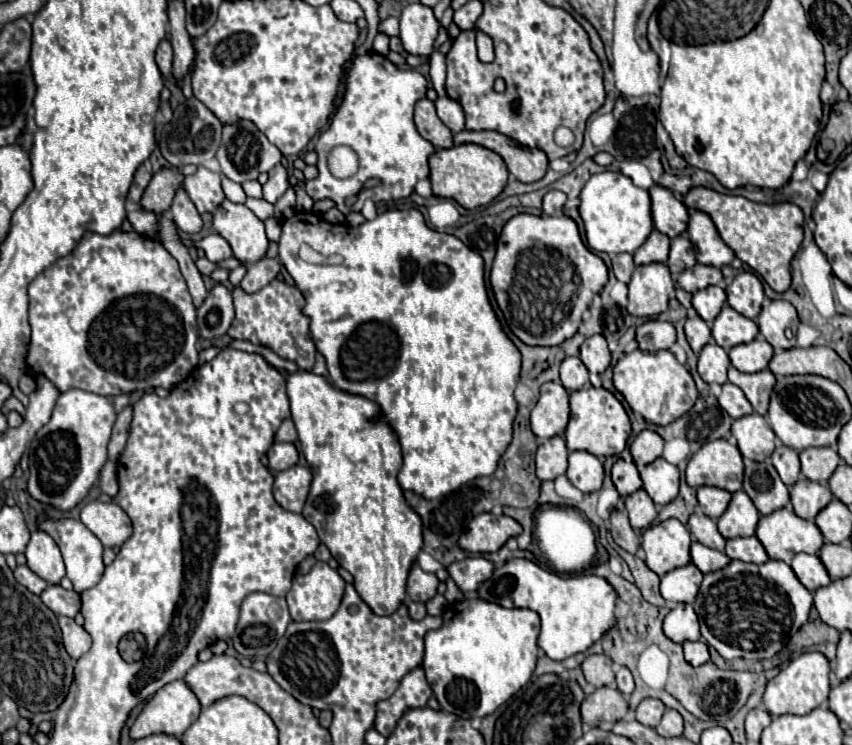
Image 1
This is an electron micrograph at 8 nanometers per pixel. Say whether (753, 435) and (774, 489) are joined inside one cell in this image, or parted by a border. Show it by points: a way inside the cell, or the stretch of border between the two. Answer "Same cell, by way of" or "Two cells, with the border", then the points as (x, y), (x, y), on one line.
Two cells, with the border (744, 459), (751, 459), (755, 462), (764, 462), (766, 459), (769, 458)

